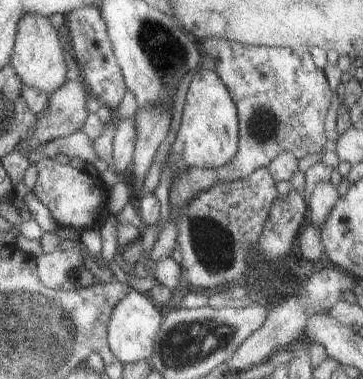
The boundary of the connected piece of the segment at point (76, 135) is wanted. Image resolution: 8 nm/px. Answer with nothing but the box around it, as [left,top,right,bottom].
[26,129,98,164]

